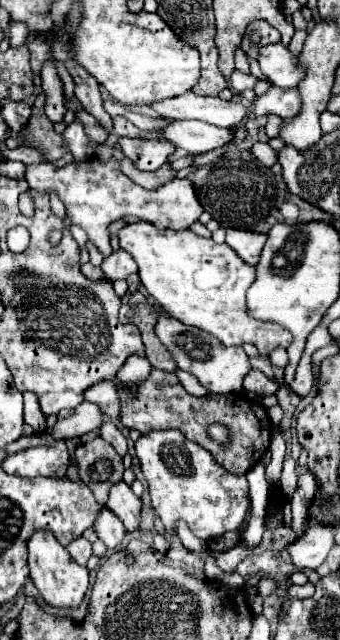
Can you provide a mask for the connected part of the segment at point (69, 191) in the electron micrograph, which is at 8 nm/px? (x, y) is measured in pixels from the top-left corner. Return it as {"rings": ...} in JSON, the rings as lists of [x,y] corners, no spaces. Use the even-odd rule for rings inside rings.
{"rings":[[[96,156],[84,160],[84,162],[72,162],[64,168],[56,168],[54,164],[30,164],[26,166],[26,182],[30,188],[38,192],[58,192],[60,200],[66,206],[68,218],[82,226],[88,232],[88,238],[98,246],[98,250],[104,256],[112,254],[110,246],[110,222],[122,218],[122,216],[136,216],[140,220],[146,220],[158,228],[172,228],[172,230],[184,230],[190,228],[202,214],[202,206],[194,194],[194,186],[190,186],[188,178],[174,178],[156,190],[144,190],[142,186],[134,184],[126,174],[122,174],[120,164],[116,158],[110,162],[100,162]]]}

